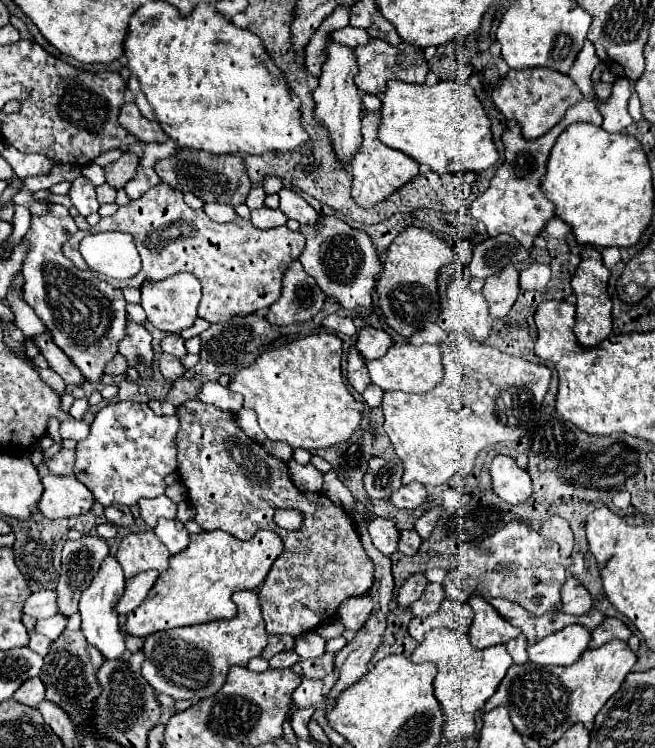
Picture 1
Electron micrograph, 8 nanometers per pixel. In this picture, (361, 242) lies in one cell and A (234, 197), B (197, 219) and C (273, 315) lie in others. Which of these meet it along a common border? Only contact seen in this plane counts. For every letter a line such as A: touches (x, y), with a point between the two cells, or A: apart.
A: apart
B: touches (304, 244)
C: touches (312, 278)

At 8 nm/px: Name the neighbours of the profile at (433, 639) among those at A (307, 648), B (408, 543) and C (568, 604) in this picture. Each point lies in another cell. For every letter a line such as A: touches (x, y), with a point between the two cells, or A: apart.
A: apart
B: apart
C: apart

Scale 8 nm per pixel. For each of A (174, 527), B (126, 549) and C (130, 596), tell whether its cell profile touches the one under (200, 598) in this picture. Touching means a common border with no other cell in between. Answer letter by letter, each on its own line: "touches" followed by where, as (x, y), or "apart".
A: touches (184, 549)
B: touches (167, 564)
C: touches (146, 596)

